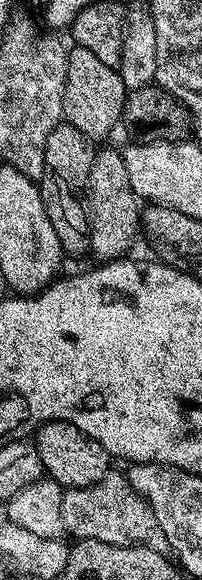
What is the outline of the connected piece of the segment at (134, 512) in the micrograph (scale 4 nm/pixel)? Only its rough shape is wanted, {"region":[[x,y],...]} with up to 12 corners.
{"region":[[110,472],[63,496],[66,535],[166,549],[145,495]]}

